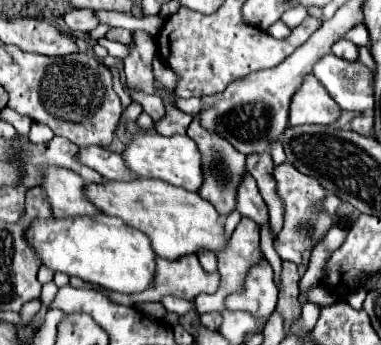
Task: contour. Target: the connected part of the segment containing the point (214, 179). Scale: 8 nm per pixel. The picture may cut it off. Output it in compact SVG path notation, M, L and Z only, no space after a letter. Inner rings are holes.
M194 116L190 128L188 128L188 136L198 144L198 150L202 154L202 172L204 172L204 182L198 190L198 194L202 198L206 198L208 202L212 202L212 206L216 208L216 212L220 216L228 216L232 210L236 210L236 190L240 186L240 182L244 180L246 174L246 156L240 154L226 138L222 138L216 132L206 130L200 124L200 118Z

